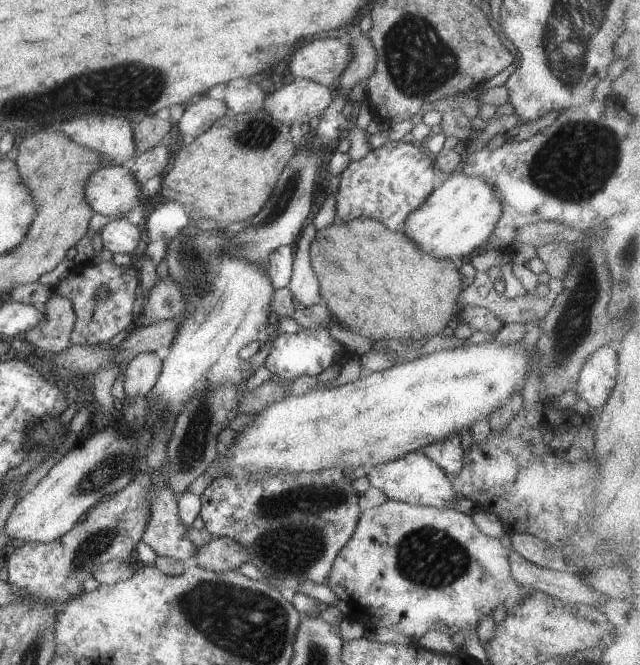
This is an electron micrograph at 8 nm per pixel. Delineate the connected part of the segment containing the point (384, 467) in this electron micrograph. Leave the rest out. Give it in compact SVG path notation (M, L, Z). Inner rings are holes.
M421 450L405 454L402 458L373 466L367 477L372 487L382 490L393 501L404 501L411 505L452 507L458 496L451 478Z

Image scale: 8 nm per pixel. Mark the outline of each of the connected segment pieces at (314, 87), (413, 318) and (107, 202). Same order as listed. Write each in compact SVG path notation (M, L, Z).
M296 78L294 81L282 87L278 91L271 91L266 98L264 112L268 113L272 118L286 126L292 124L301 124L307 128L308 122L315 116L320 117L323 110L331 105L334 89L320 85L317 82Z
M356 219L352 220L352 222L348 222L348 224L342 224L342 226L328 226L326 230L316 232L315 238L316 240L313 240L309 246L309 253L311 256L311 265L320 283L319 291L323 303L330 311L330 315L334 320L347 329L374 341L372 342L373 345L378 346L380 340L392 340L392 338L400 341L404 345L408 338L412 338L415 345L420 345L425 343L426 340L430 339L432 336L442 336L446 334L449 331L448 325L450 322L459 318L458 314L460 314L460 308L462 308L462 306L459 306L458 299L460 293L463 291L463 276L459 271L459 263L457 261L452 259L439 259L431 254L425 253L404 233L391 231L384 223L372 219Z
M120 165L98 167L85 184L85 197L96 214L106 215L110 220L126 218L128 212L139 204L146 209L149 200L134 173Z

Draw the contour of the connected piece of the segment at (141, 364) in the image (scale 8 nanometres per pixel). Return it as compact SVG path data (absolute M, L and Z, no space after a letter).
M156 352L140 353L127 364L124 372L126 397L146 397L158 382L163 360Z

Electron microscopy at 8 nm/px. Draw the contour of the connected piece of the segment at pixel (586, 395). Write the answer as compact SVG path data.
M615 344L604 345L592 354L579 372L574 389L590 409L603 407L616 386L617 353Z

